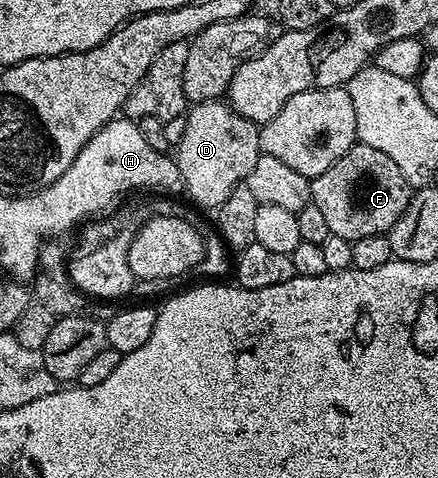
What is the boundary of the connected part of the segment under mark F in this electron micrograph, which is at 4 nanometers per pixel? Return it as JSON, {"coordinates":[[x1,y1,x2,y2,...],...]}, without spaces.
{"coordinates":[[362,144,351,146,345,156,341,156,332,166,325,168,325,172,311,179,311,205,323,213,331,234,341,236,350,243,361,240,361,236,377,236,391,231,393,224,401,220,412,193,412,186,405,180,405,176,401,176,401,168,397,168,397,164,393,164,385,152,377,152,377,148]]}

